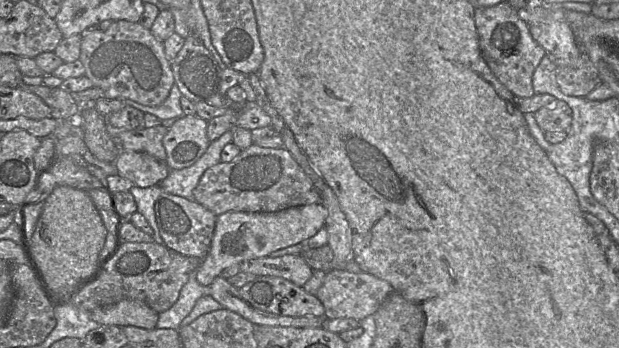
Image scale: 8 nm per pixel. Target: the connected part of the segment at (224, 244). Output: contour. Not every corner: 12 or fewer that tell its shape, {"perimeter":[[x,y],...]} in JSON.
{"perimeter":[[320,203],[217,216],[196,271],[226,268],[307,242],[325,226]]}

